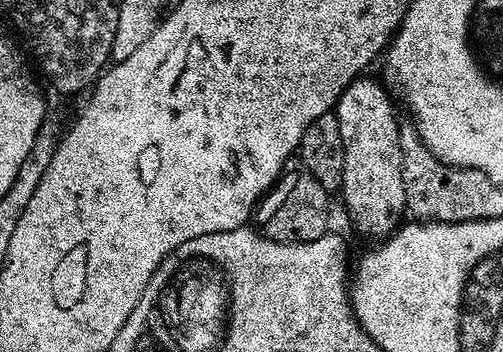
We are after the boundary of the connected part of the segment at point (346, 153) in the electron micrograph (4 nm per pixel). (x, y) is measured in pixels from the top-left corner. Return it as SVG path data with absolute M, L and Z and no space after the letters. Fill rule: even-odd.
M360 76L353 79L341 92L333 113L341 128L341 148L343 149L343 185L341 195L347 205L347 214L355 221L355 226L363 234L383 234L390 236L399 229L407 210L405 180L401 180L401 144L399 143L400 119L395 119L395 106L387 95L387 90L375 78Z

